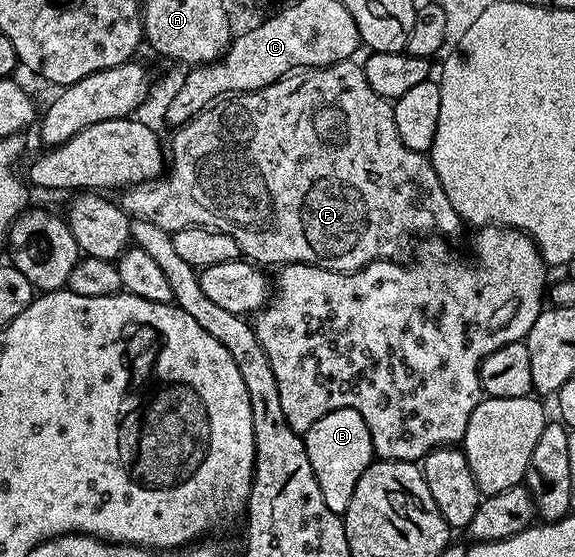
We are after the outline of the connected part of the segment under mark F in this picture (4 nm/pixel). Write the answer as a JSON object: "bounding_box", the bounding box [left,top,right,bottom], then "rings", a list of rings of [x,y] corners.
{"bounding_box":[120,60,464,272],"rings":[[[354,60],[337,62],[331,66],[303,68],[259,90],[249,90],[246,94],[227,94],[205,106],[196,117],[177,127],[173,133],[174,139],[168,142],[168,169],[152,182],[129,187],[123,193],[126,195],[120,198],[122,209],[131,219],[150,220],[152,224],[171,232],[189,226],[219,230],[221,234],[232,236],[239,251],[254,264],[306,262],[325,270],[349,272],[359,270],[370,262],[393,259],[397,255],[394,253],[398,250],[398,238],[405,234],[454,234],[464,226],[440,184],[440,176],[436,176],[433,162],[426,154],[408,148],[404,140],[400,140],[400,132],[396,132],[393,105],[374,91],[361,65]]]}

